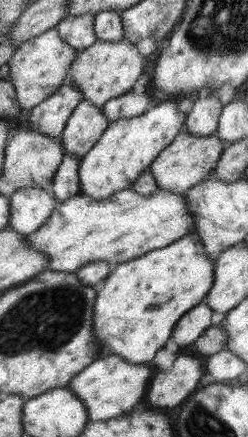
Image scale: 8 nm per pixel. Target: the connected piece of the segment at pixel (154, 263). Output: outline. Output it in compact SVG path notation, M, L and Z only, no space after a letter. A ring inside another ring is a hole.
M196 233L185 234L181 239L175 240L173 243L162 247L161 249L153 249L140 255L139 257L133 258L131 261L126 261L125 263L120 263L114 265L113 267L106 261L92 261L91 263L86 263L83 267L80 267L76 273L77 279L83 285L95 285L99 281L105 281L103 289L97 292L97 297L95 298L94 312L93 312L93 334L96 337L96 343L100 348L108 349L113 354L126 359L129 363L147 363L149 364L155 357L156 351L159 351L167 340L172 336L173 329L177 321L181 319L184 313L187 313L192 307L205 299L206 294L211 289L214 280L214 261L205 253L205 248L203 242L196 236Z

